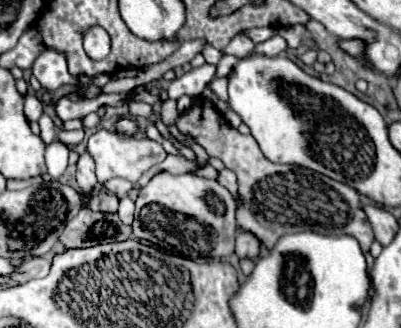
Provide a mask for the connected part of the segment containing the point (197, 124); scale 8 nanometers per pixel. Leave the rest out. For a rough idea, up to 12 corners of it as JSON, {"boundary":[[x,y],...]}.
{"boundary":[[198,99],[176,125],[236,173],[238,227],[286,233],[374,233],[356,189],[268,161]]}

